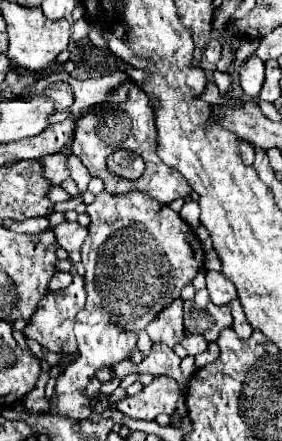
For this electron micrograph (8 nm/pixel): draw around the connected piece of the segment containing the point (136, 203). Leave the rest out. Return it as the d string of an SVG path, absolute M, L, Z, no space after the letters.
M130 191L126 195L102 193L88 205L86 211L92 221L88 223L88 239L84 241L80 253L86 269L84 283L88 297L84 309L76 315L74 323L80 359L58 375L56 393L50 401L52 403L50 413L72 419L86 419L92 413L90 399L84 395L84 389L88 387L96 371L100 367L110 367L114 363L128 359L132 349L136 347L138 339L136 331L140 327L146 327L164 307L168 307L180 295L180 289L184 285L190 285L198 269L204 265L204 249L196 239L194 231L188 227L188 223L182 221L182 217L168 205L158 203L156 199L152 199L142 191Z

